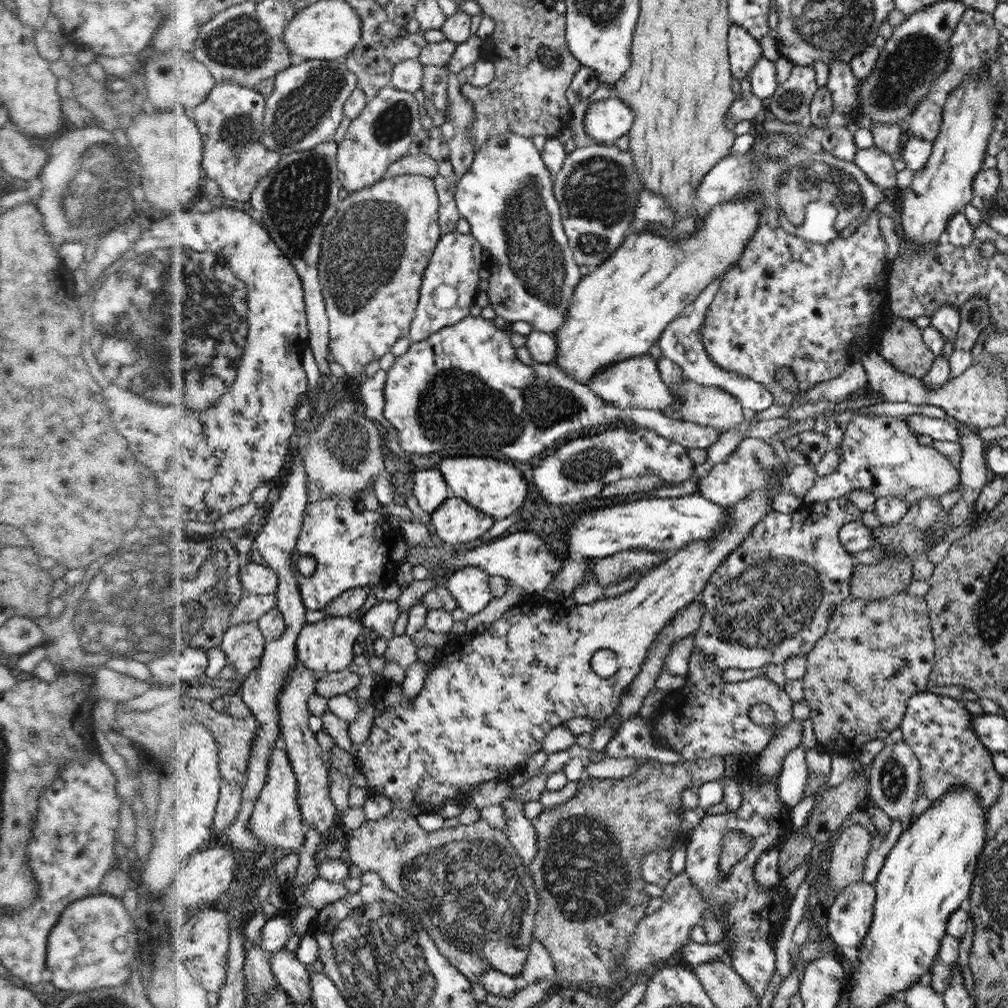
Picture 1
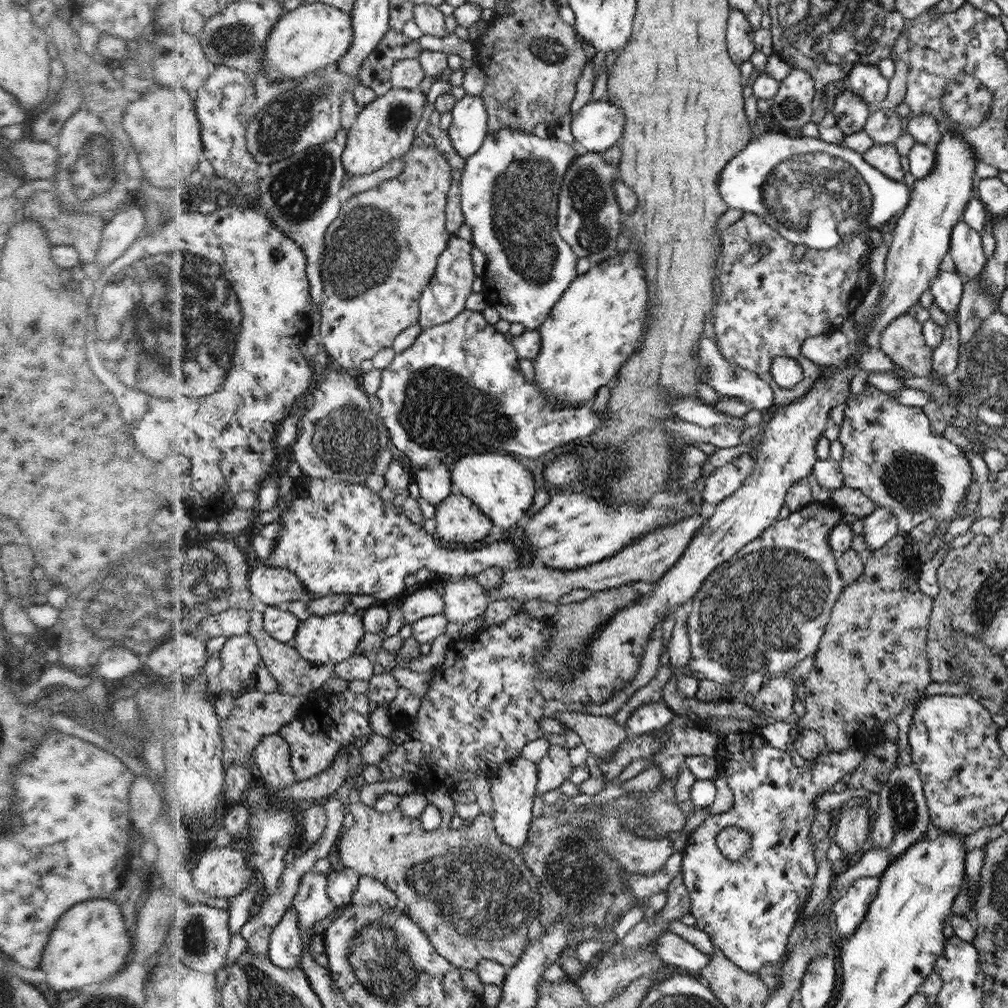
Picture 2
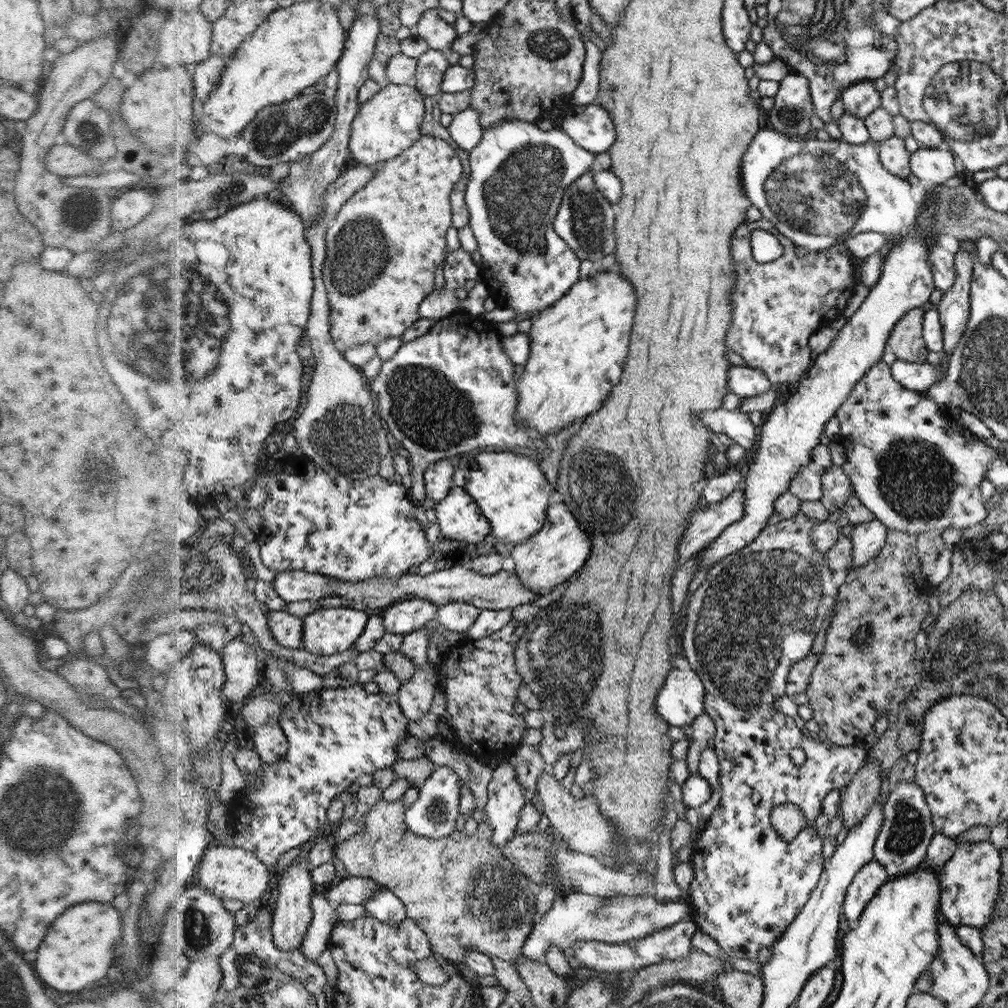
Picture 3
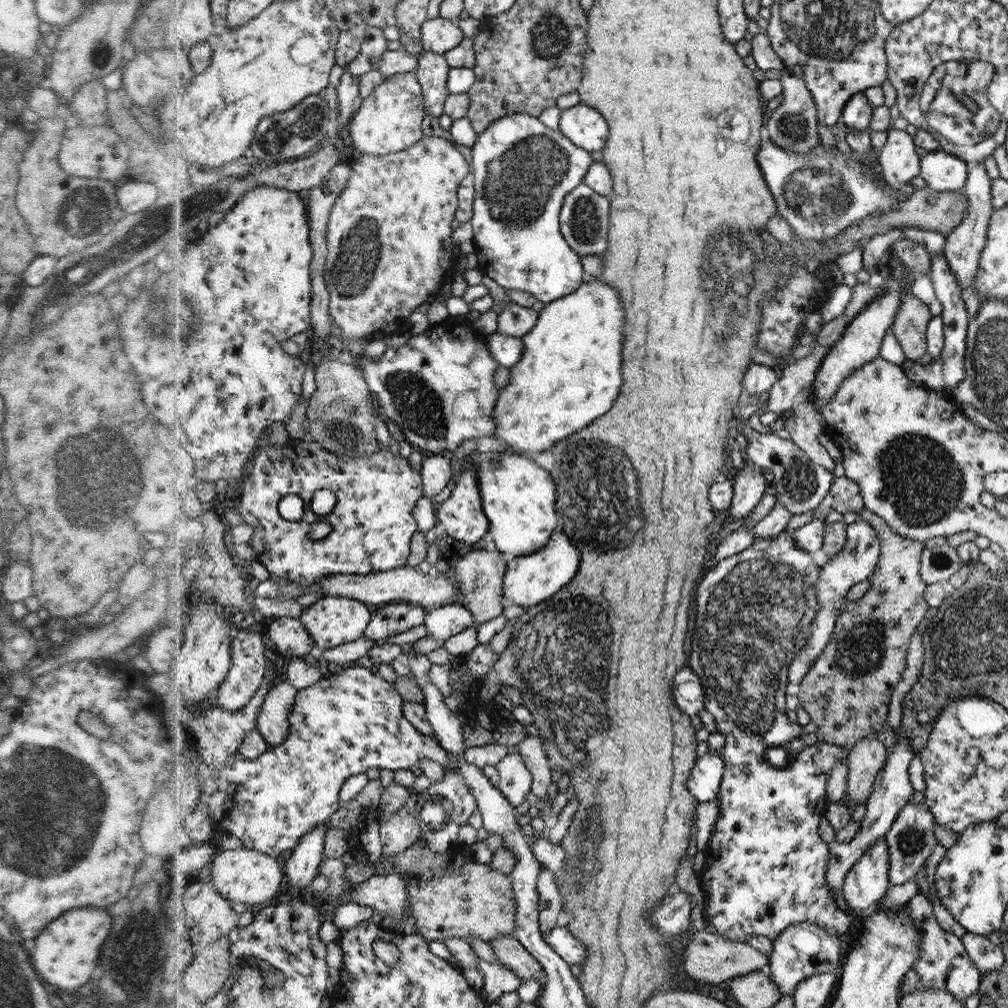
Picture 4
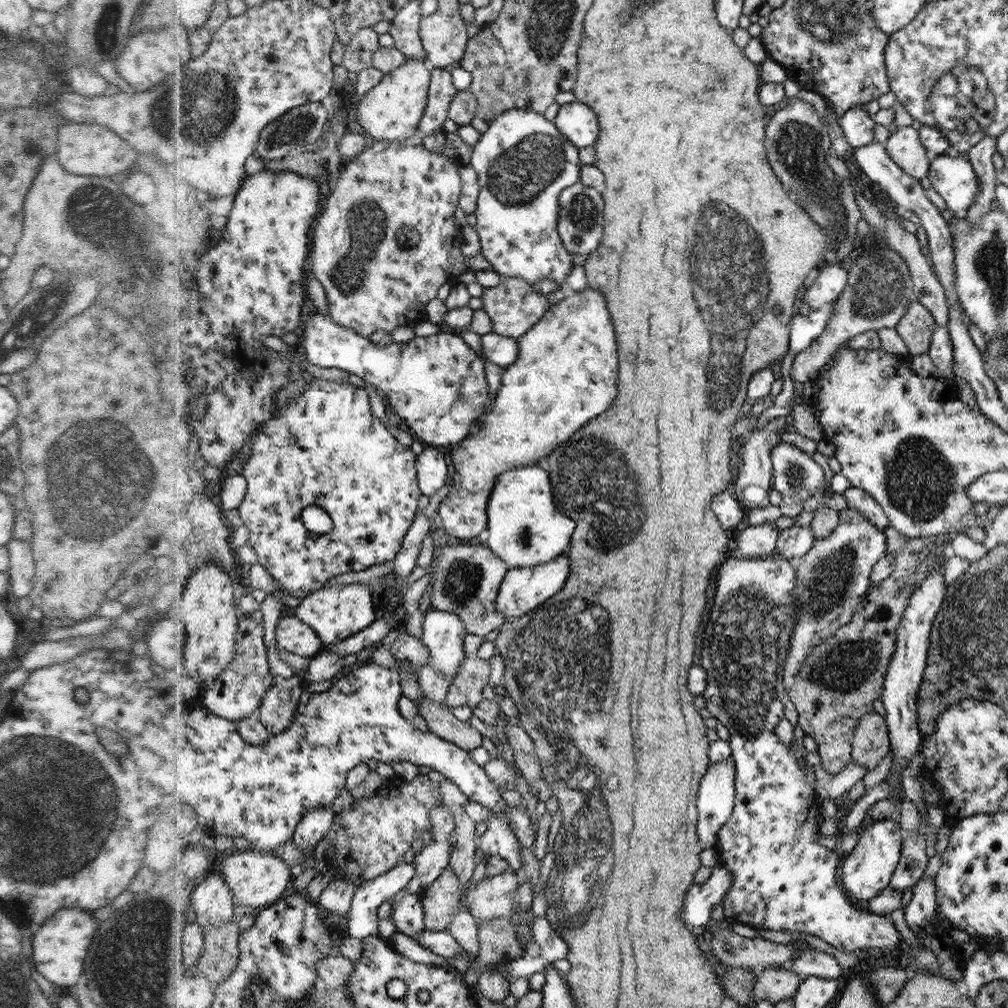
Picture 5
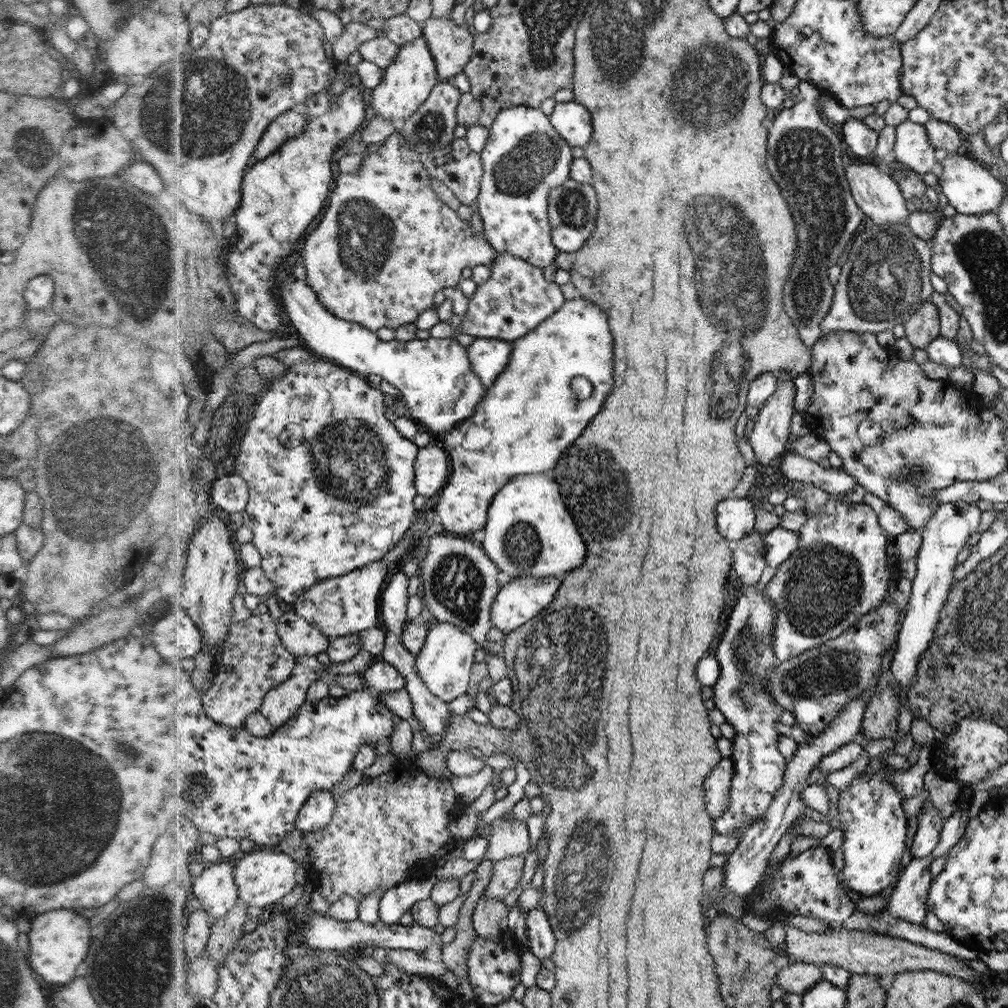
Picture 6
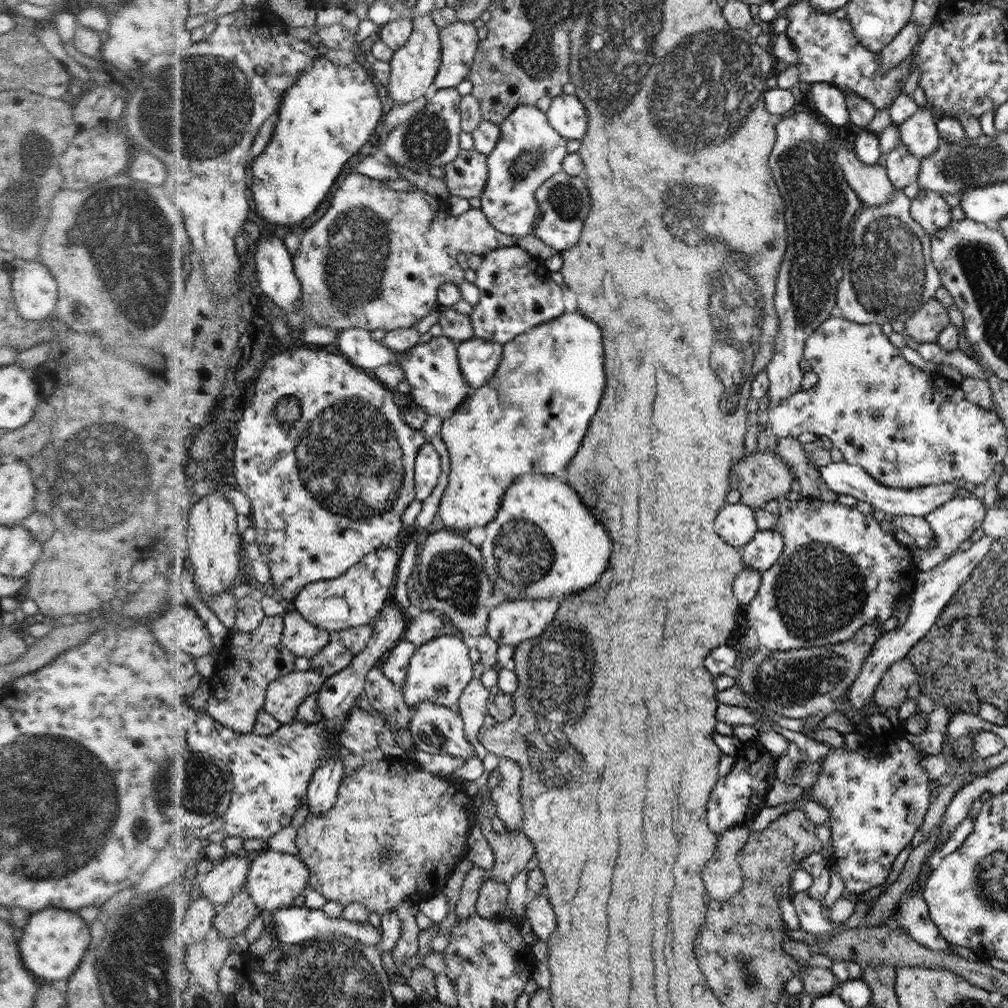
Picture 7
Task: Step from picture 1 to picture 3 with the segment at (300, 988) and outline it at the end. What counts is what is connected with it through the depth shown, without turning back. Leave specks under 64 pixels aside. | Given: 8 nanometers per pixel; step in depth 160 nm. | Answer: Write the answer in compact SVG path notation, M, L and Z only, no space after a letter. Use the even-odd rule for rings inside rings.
M309 857L301 862L293 862L281 877L280 901L275 911L275 938L283 950L294 950L302 947L314 920L313 898L316 884L312 880L312 867Z

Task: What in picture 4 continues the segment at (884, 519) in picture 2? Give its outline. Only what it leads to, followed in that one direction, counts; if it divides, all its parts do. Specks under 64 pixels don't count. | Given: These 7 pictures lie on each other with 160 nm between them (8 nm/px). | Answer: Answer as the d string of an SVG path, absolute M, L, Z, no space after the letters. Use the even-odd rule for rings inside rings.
M861 520L847 526L844 548L838 554L830 556L828 563L821 566L819 579L815 584L819 597L819 610L811 624L809 641L795 655L794 662L791 664L790 675L788 675L790 684L800 684L808 670L814 665L815 660L826 650L827 644L831 642L834 634L835 622L839 614L844 612L850 604L847 600L848 591L851 590L852 586L866 580L876 572L881 554L882 542L874 526Z

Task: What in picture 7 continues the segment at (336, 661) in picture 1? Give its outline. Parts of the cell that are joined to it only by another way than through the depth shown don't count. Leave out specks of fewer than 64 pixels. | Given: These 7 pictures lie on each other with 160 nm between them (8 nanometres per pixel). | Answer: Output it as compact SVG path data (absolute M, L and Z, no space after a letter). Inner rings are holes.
M394 546L382 548L352 567L350 571L332 580L320 580L309 584L292 601L293 609L300 611L308 620L329 631L360 628L373 622L385 609L386 598L395 586L400 566L400 554Z

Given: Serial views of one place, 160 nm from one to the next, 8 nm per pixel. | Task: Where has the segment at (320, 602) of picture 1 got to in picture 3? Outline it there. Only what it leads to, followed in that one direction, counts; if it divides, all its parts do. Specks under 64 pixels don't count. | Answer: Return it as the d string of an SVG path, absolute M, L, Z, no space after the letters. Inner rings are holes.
M307 456L291 459L296 469L292 474L268 474L268 466L261 472L258 480L269 479L269 497L258 507L262 515L263 529L257 536L261 544L263 564L279 573L292 569L307 570L326 574L338 580L362 582L373 578L402 578L410 572L412 566L420 566L426 558L435 558L433 546L426 540L420 520L414 513L412 490L394 483L393 479L372 476L362 479L340 475L334 477Z

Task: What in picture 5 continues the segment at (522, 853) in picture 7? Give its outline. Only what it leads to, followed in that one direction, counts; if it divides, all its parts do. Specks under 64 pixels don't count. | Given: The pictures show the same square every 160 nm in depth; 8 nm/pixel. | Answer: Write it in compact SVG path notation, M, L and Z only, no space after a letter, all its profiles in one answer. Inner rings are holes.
M448 865L443 870L443 874L426 887L422 893L422 907L424 907L424 929L430 932L448 931L452 924L453 916L460 911L460 907L466 907L476 922L483 920L497 920L498 918L511 918L512 916L512 897L518 888L518 879L514 870L508 868L504 873L494 876L488 880L486 888L486 878L482 878L478 884L463 887L454 874L453 869Z

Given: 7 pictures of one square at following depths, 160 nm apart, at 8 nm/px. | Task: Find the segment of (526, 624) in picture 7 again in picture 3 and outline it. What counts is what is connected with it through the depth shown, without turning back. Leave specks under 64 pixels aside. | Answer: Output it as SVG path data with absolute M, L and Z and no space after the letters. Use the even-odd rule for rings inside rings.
M552 504L547 511L548 522L538 534L523 543L511 547L510 567L518 573L527 589L536 591L539 596L554 590L558 584L577 574L591 555L591 537L584 532L575 513L566 504Z

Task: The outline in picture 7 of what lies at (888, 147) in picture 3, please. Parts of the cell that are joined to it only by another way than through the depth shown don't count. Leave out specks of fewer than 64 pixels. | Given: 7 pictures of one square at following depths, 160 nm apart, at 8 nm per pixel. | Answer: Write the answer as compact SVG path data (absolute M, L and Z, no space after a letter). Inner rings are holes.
M920 109L898 125L899 136L906 148L922 160L934 152L942 143L937 121L941 115L933 110Z

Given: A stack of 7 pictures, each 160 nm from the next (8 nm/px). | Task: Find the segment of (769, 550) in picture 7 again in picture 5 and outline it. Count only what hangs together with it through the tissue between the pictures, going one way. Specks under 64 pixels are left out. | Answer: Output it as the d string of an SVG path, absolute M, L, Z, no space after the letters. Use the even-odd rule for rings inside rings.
M793 525L791 528L778 532L776 552L784 558L795 561L814 546L814 538L810 527L800 528Z

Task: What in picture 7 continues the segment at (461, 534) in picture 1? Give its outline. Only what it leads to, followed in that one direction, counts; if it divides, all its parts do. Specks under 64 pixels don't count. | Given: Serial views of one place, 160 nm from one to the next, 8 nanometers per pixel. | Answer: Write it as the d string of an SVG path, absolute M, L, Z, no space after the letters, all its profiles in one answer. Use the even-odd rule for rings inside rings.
M580 311L572 313L564 313L548 322L542 323L528 331L513 338L510 342L503 344L503 357L496 369L496 372L490 377L488 383L484 384L480 389L473 389L469 392L467 398L460 407L456 408L456 413L448 417L442 422L441 437L450 453L450 473L448 475L448 486L442 495L439 511L437 516L440 521L444 522L447 530L456 531L457 533L470 531L474 527L486 527L494 520L496 512L499 512L502 506L502 494L506 492L506 488L512 484L514 478L518 478L520 474L530 474L530 472L540 472L540 474L556 474L558 470L564 470L568 466L568 462L574 458L576 450L582 444L582 438L586 436L588 424L595 417L594 412L598 410L598 402L604 394L604 386L606 386L606 376L604 376L604 350L602 350L602 332L600 328L584 316Z

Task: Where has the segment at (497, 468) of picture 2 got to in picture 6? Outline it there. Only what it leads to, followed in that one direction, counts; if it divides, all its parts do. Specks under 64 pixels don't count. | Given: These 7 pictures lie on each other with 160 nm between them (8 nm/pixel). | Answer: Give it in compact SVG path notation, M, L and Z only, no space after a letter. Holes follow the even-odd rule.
M541 472L514 475L497 493L487 515L486 538L481 547L512 579L534 577L562 578L582 567L587 558L586 540L580 538L566 504L562 502L559 484L552 484Z

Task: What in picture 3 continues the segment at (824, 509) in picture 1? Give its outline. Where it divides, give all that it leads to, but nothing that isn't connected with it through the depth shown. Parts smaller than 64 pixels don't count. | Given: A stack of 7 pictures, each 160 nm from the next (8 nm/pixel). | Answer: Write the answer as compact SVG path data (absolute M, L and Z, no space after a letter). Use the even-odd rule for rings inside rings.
M802 511L798 512L782 520L781 522L770 524L760 532L759 537L747 547L741 548L731 556L719 560L712 567L706 569L704 582L701 582L694 587L694 593L689 601L688 608L685 609L686 626L682 632L682 648L684 649L684 665L694 670L700 677L700 680L705 686L705 713L714 720L716 732L712 738L712 747L714 748L719 760L719 781L722 789L722 796L718 806L712 811L712 814L707 818L705 827L700 831L695 838L693 854L691 855L692 865L695 866L696 876L692 880L689 887L690 894L690 917L697 924L698 930L706 933L718 943L718 946L728 954L728 956L736 956L738 958L748 958L748 960L756 960L757 952L761 948L771 948L783 935L787 932L790 924L798 918L799 913L807 905L810 890L814 890L818 886L818 880L821 880L820 874L824 868L824 858L822 858L822 838L818 833L811 830L814 819L822 813L822 800L830 790L836 788L843 790L848 783L851 782L853 776L867 759L867 748L857 745L852 746L836 746L827 742L810 739L802 735L802 730L796 727L794 719L783 713L775 713L771 711L770 706L780 696L784 696L784 684L787 684L786 678L790 678L792 668L802 660L812 650L814 638L822 625L829 622L829 612L836 606L839 590L834 584L832 572L824 560L824 555L819 548L816 548L814 542L814 529L816 525L820 525L818 520L808 520ZM793 748L802 748L806 753L806 760L801 766L796 766L790 759L789 752ZM780 804L796 804L804 813L807 827L796 835L795 839L787 842L782 839L770 823L770 814L776 806Z

